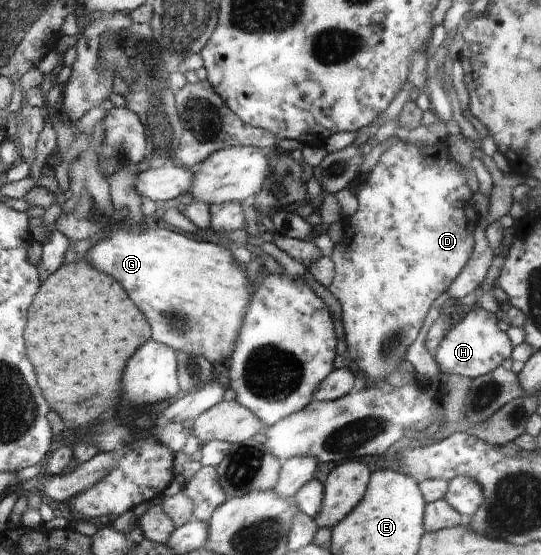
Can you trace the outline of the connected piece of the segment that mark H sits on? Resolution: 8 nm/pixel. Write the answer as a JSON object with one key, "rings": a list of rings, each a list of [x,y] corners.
{"rings":[[[481,307],[472,309],[463,319],[453,321],[434,355],[440,371],[474,379],[502,366],[502,362],[510,358],[513,346],[506,332],[498,328],[499,316]]]}

